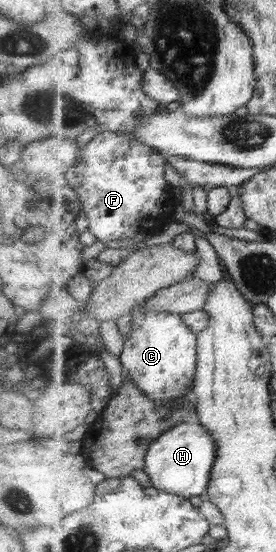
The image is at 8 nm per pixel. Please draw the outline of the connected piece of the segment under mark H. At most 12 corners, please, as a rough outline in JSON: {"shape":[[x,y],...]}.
{"shape":[[196,418],[148,450],[154,488],[202,496],[218,446]]}

